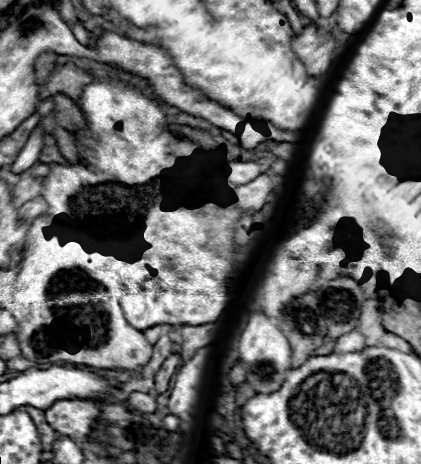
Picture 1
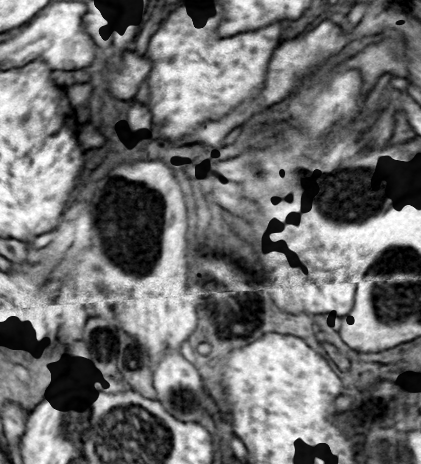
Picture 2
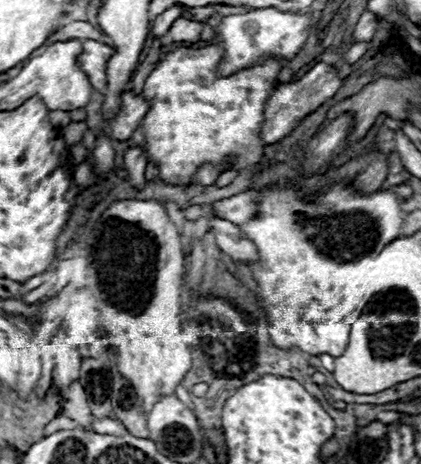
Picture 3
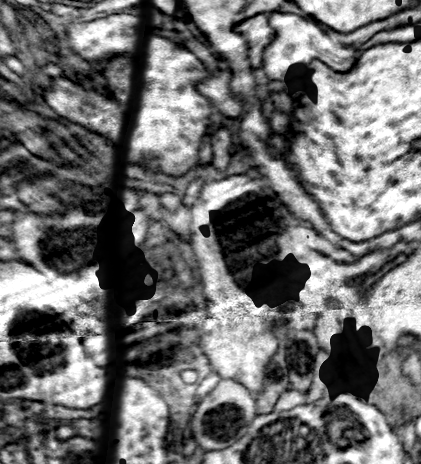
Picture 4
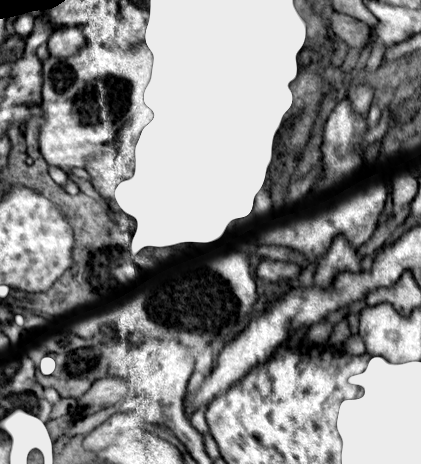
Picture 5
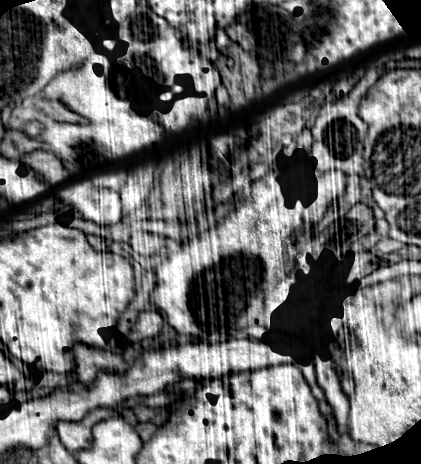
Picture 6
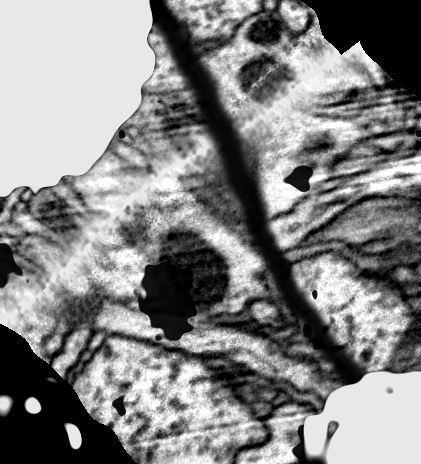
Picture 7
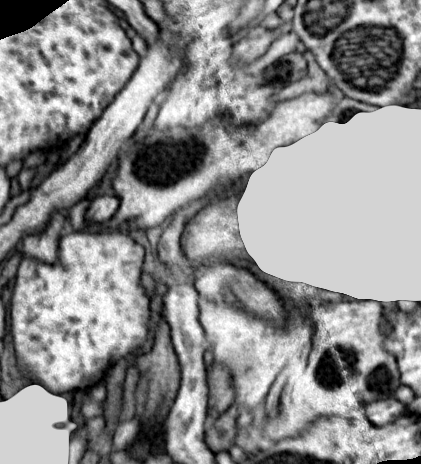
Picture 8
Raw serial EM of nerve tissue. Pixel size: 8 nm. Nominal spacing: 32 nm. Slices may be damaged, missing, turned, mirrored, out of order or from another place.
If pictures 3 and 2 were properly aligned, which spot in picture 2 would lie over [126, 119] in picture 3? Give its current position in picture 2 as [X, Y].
[131, 79]

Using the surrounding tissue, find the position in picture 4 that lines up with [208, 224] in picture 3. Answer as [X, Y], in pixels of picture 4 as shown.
[158, 213]

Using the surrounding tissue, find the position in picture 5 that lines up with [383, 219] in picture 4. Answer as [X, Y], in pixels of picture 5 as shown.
[232, 444]

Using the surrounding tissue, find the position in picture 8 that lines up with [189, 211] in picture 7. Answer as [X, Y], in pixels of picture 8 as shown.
[224, 171]

